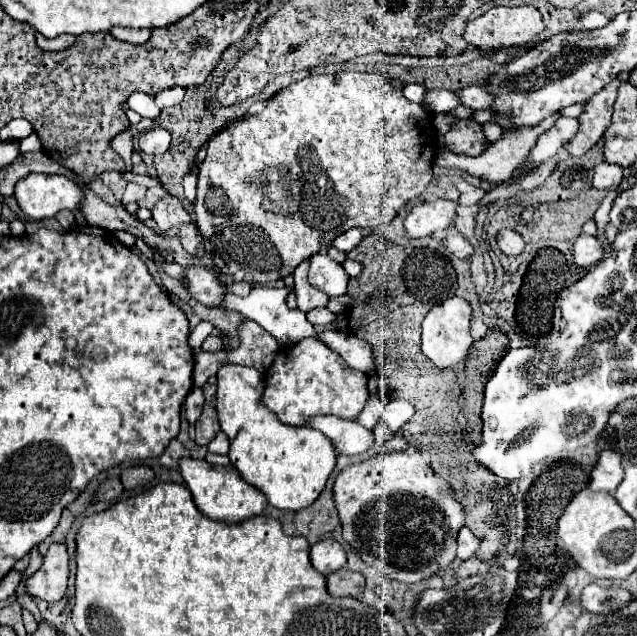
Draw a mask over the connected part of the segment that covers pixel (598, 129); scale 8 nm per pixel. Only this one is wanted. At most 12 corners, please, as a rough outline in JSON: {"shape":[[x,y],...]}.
{"shape":[[612,80],[578,116],[570,156],[586,154],[610,126],[620,80]]}

